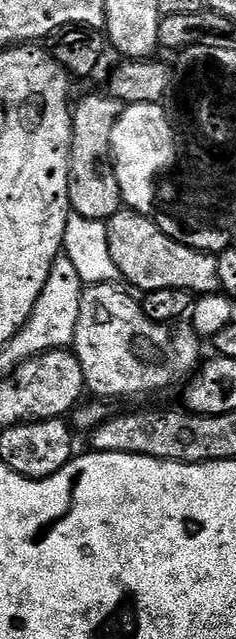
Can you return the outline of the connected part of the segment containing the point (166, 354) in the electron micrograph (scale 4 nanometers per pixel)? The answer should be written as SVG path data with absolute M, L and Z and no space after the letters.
M93 284L83 290L73 351L81 362L86 391L90 395L92 392L95 395L92 397L95 398L106 398L108 401L123 400L126 396L151 396L154 392L165 391L166 388L178 389L195 375L201 364L201 338L190 323L155 324L145 318L142 303L136 297L134 300L130 291L127 292L122 292L115 284Z

